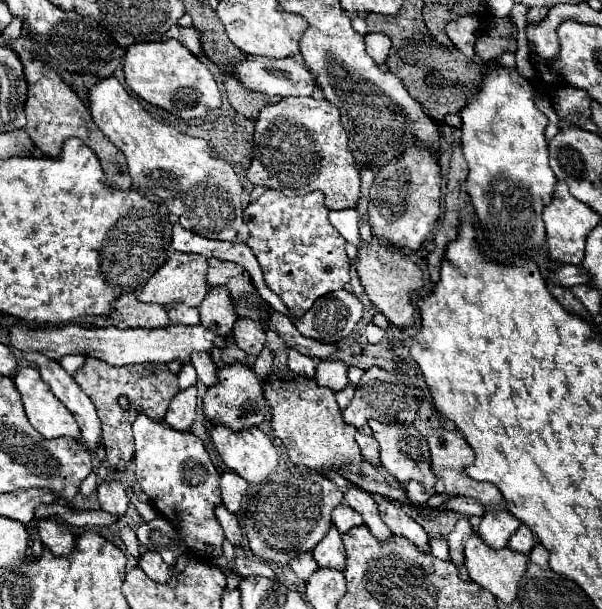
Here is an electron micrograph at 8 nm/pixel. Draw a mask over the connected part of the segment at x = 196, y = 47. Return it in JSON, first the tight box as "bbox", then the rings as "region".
{"bbox":[169,26,203,56],"region":[[[173,26],[169,28],[169,38],[175,38],[179,40],[189,52],[193,52],[195,56],[203,56],[203,50],[201,50],[201,42],[199,42],[199,34],[195,32],[195,28],[181,28],[181,26]]]}

